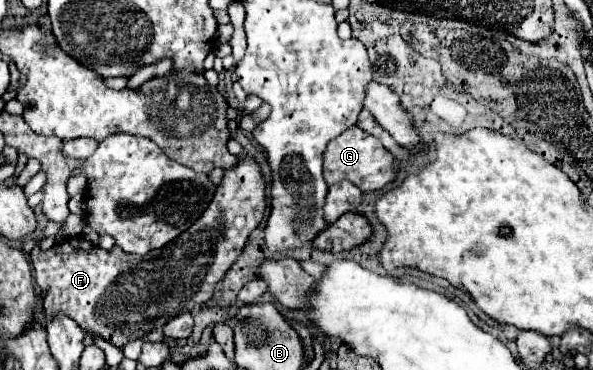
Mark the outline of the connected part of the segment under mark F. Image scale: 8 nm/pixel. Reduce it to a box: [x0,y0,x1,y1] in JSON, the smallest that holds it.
[31,156,265,348]

